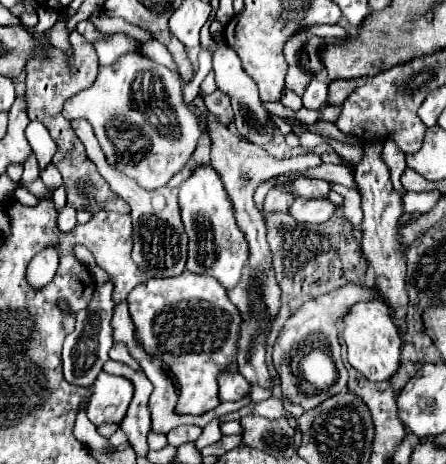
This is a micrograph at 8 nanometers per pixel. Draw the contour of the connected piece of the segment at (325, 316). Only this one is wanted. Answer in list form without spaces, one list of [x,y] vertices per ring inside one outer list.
[[[345,285],[341,289],[303,303],[297,313],[287,319],[273,347],[273,363],[281,377],[281,389],[285,397],[289,397],[293,403],[303,405],[303,409],[309,411],[321,401],[337,395],[337,391],[345,389],[347,369],[341,361],[339,321],[349,313],[355,303],[373,301],[379,297],[381,295],[375,287]]]

